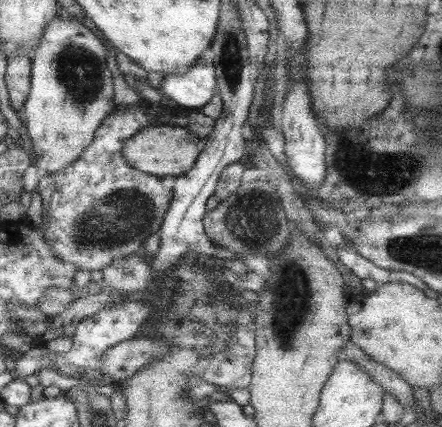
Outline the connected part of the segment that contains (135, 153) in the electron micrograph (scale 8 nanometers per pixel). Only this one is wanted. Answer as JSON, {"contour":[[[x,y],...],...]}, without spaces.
{"contour":[[[172,125],[145,128],[128,139],[122,149],[122,154],[130,166],[159,178],[163,178],[165,175],[184,175],[186,171],[190,171],[194,167],[194,162],[200,152],[198,137],[194,133],[186,128]]]}

